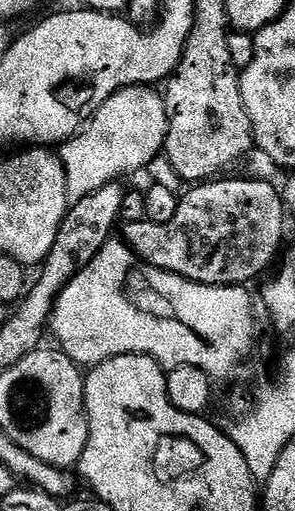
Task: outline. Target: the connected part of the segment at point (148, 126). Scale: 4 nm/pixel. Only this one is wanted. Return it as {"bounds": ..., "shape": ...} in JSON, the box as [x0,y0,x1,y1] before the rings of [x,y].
{"bounds":[60,85,169,199],"shape":[[[129,85],[126,89],[116,91],[116,95],[109,97],[89,118],[85,128],[61,146],[60,156],[66,168],[67,194],[74,199],[83,197],[104,187],[109,181],[122,179],[125,173],[130,173],[133,169],[144,168],[157,153],[159,156],[165,150],[166,132],[169,129],[166,99],[157,88],[149,85]]]}

